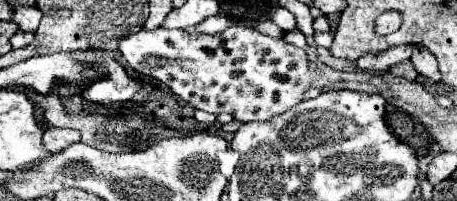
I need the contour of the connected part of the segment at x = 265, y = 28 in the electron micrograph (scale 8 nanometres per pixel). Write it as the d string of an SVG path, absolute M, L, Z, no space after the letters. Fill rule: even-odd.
M261 21L261 23L257 23L255 29L257 29L259 33L269 35L269 37L275 37L275 39L281 39L283 33L285 33L285 31L281 31L277 25L273 25L273 23L269 23L269 21Z

